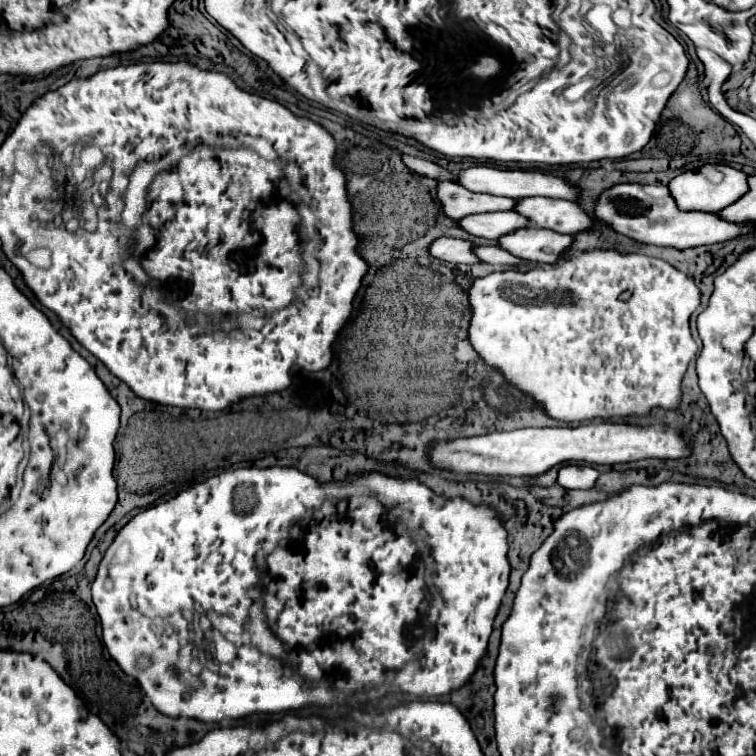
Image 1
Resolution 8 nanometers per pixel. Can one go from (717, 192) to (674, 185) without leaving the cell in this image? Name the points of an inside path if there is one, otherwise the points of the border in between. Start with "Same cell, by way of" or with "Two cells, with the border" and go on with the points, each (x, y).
Same cell, by way of (696, 187)

